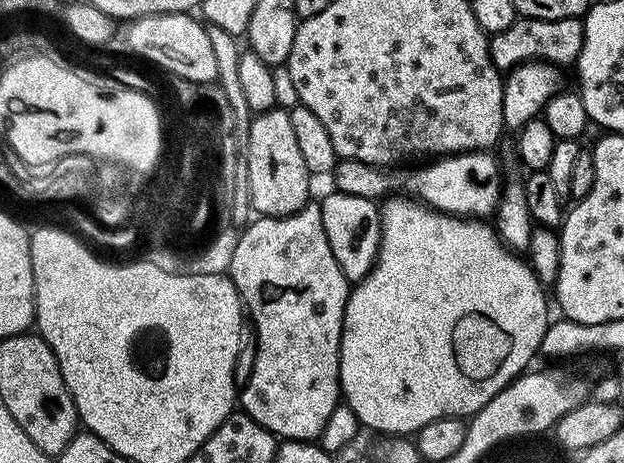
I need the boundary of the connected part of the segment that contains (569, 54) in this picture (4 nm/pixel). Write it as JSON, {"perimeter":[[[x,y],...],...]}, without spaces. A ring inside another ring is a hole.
{"perimeter":[[[519,16],[512,24],[512,28],[490,38],[490,55],[496,68],[503,72],[509,72],[515,66],[523,64],[549,64],[559,68],[573,67],[578,61],[580,48],[584,44],[582,23],[582,18],[544,20]]]}

